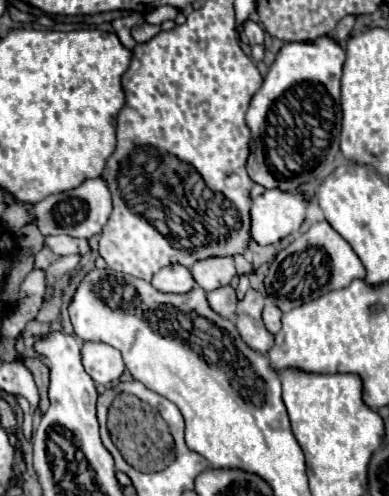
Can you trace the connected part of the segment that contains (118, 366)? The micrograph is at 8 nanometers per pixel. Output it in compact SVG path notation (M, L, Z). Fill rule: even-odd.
M104 343L82 345L82 365L86 373L100 385L108 385L124 373L124 361L118 349Z

